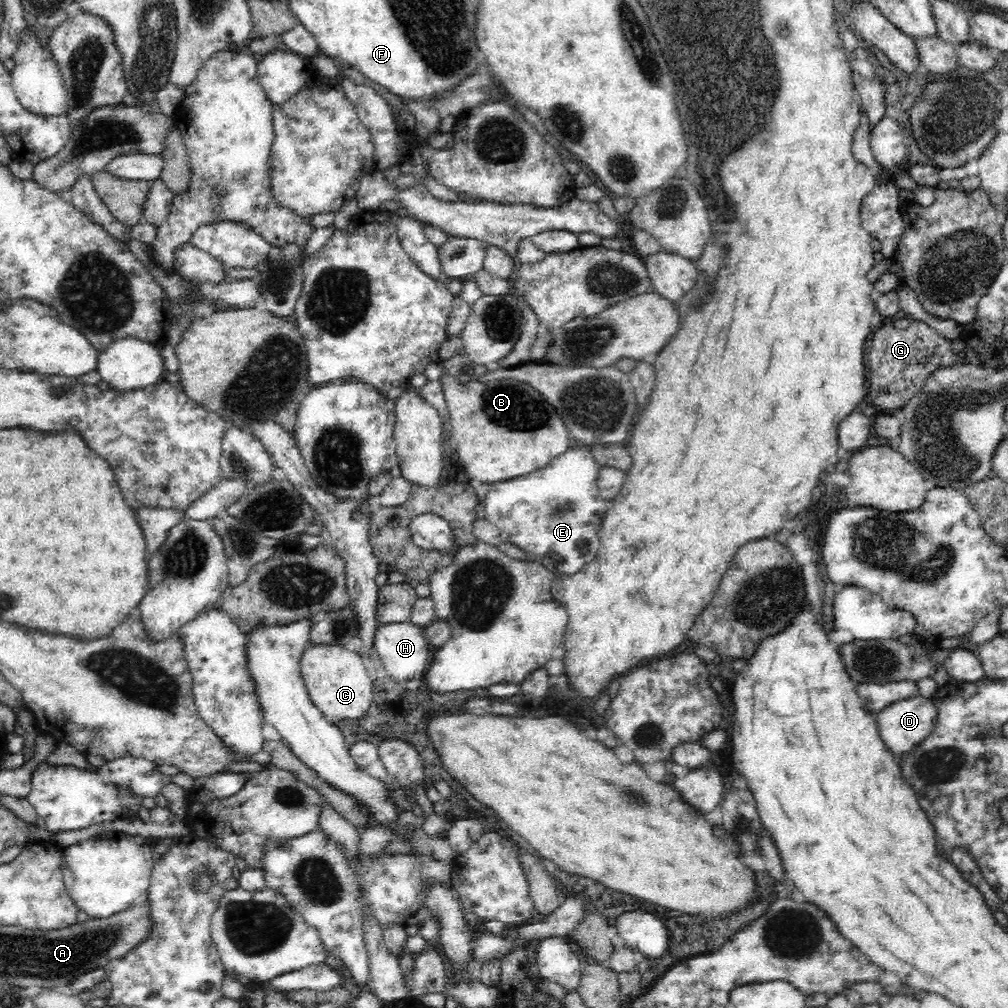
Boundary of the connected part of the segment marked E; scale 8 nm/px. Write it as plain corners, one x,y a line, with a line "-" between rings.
573,444
564,454
558,455
552,459
552,462
548,466
542,467
540,470
530,471
530,474
526,476
519,476
511,478
510,480
495,482
488,484
488,493
483,500
485,508
485,519
491,522
496,528
500,529
501,541
504,543
512,543
518,546
528,556
534,556
536,559
548,559
550,554
556,554
560,560
555,566
555,571
559,575
569,575
580,570
586,563
589,563
593,558
596,558
600,547
600,537
598,536
599,526
602,519
606,514
606,511
611,507
611,500
602,499
597,494
597,476
598,476
598,463
595,461
594,455
591,453
591,447
589,445

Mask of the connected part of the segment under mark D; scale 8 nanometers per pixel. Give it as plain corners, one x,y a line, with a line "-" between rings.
912,695
898,699
886,705
877,713
877,725
879,726
881,740
899,760
903,754
918,746
918,743
924,742
931,730
934,730
937,722
938,708
934,706
934,700
928,700
924,696

